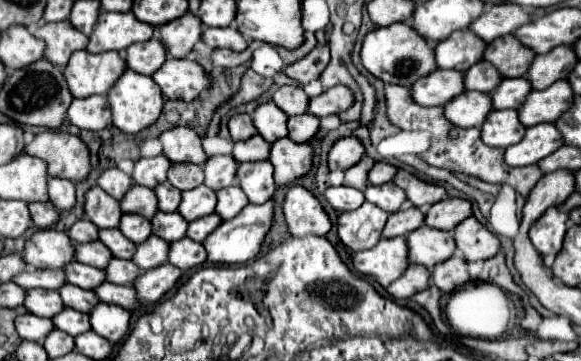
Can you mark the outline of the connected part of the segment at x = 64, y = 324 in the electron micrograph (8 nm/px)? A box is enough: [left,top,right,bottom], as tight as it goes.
[51,308,91,336]

